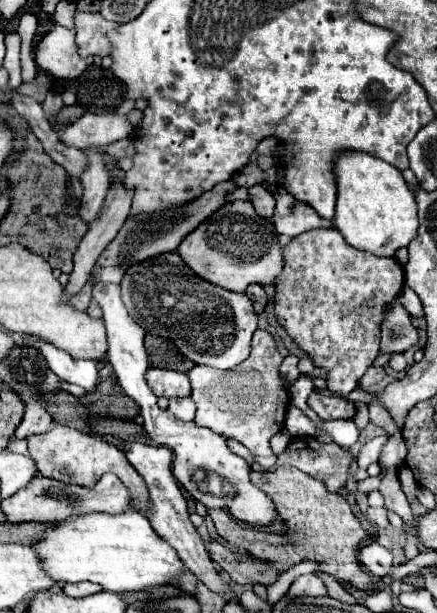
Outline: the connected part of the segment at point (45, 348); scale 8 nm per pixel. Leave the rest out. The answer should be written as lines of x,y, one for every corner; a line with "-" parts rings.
24,338
24,344
28,348
40,350
44,354
50,370
66,382
82,386
86,392
94,390
98,384
98,364
94,360
76,360
64,350
58,350
54,344
44,342
40,338

